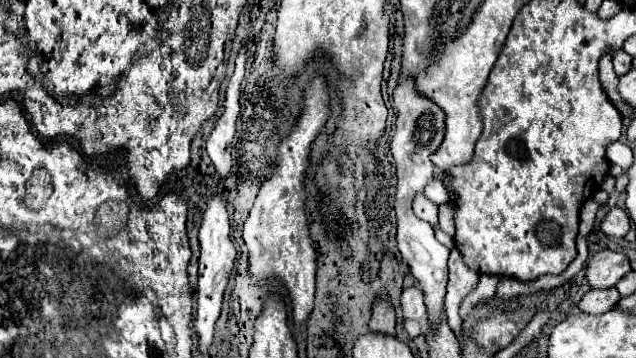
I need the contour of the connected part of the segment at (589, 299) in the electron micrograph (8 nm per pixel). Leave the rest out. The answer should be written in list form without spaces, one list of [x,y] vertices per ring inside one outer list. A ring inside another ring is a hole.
[[[616,288],[606,290],[590,290],[584,294],[584,298],[578,302],[578,308],[588,314],[604,314],[610,308],[614,308],[620,300],[620,294]]]

